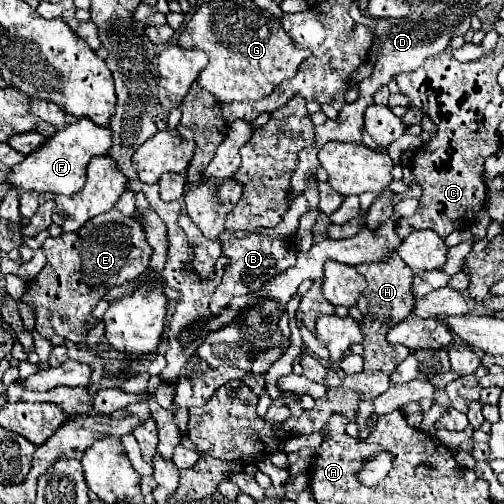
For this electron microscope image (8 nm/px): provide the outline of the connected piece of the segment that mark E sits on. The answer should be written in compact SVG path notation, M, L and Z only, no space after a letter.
M119 209L89 219L89 223L75 233L47 237L43 249L47 253L47 265L35 277L31 291L23 293L21 301L35 307L35 329L41 337L51 339L53 335L61 335L73 343L83 343L89 329L99 323L93 317L93 307L107 291L137 279L149 267L153 253L145 241L141 223Z

